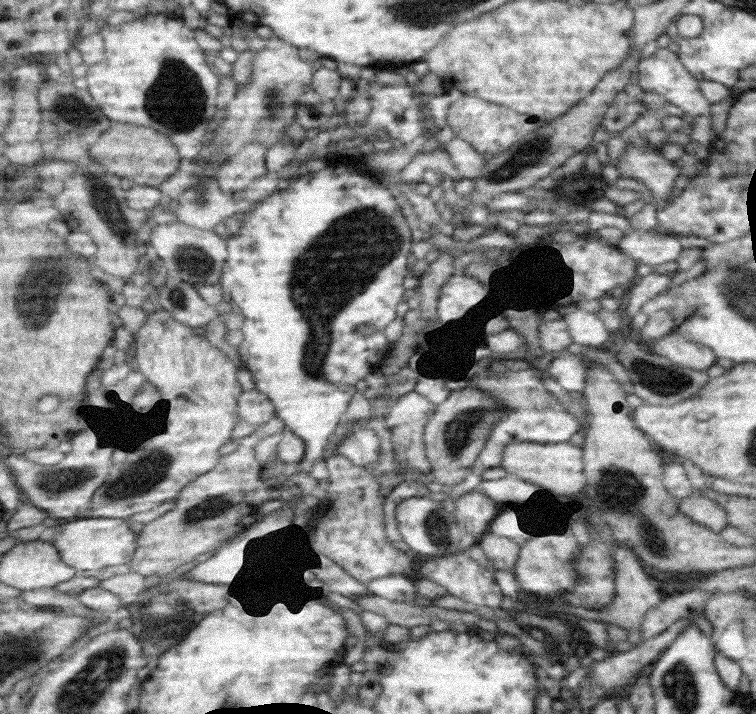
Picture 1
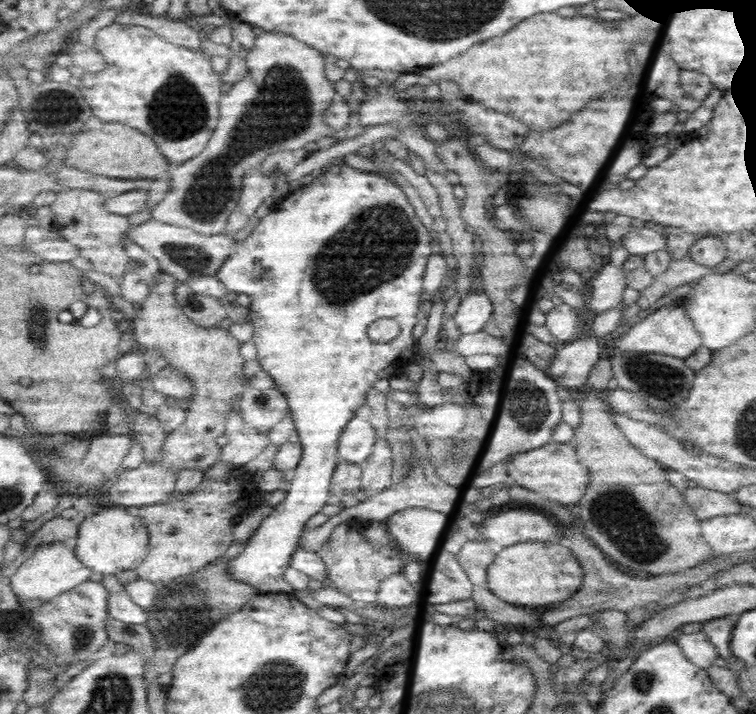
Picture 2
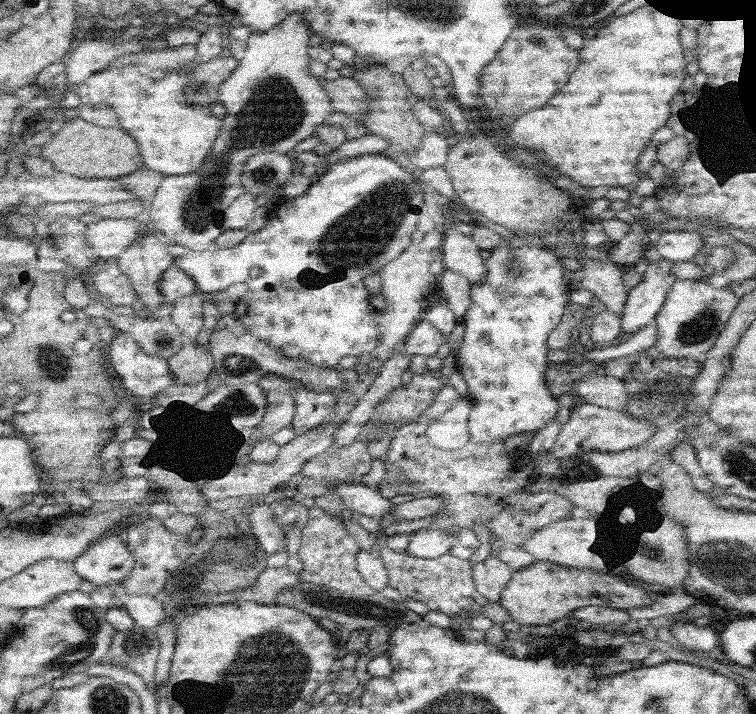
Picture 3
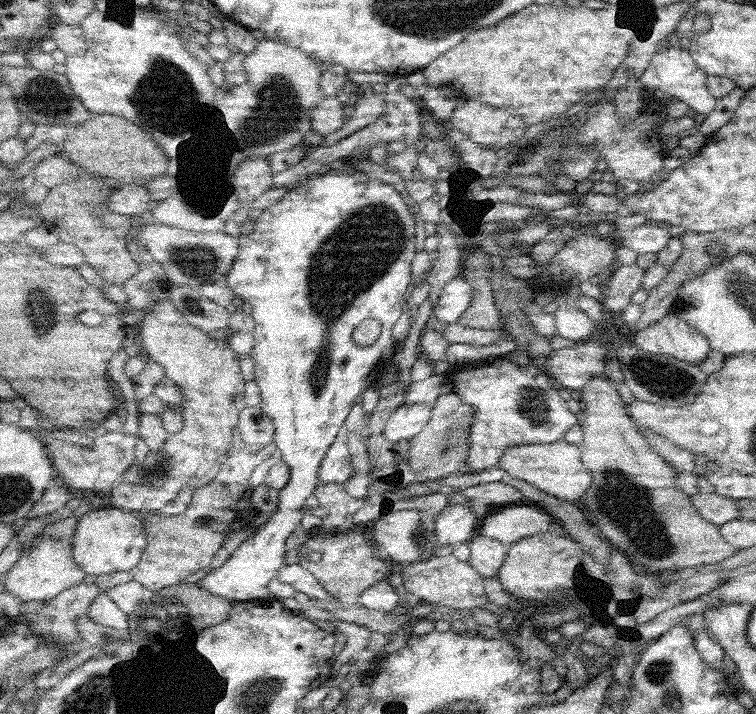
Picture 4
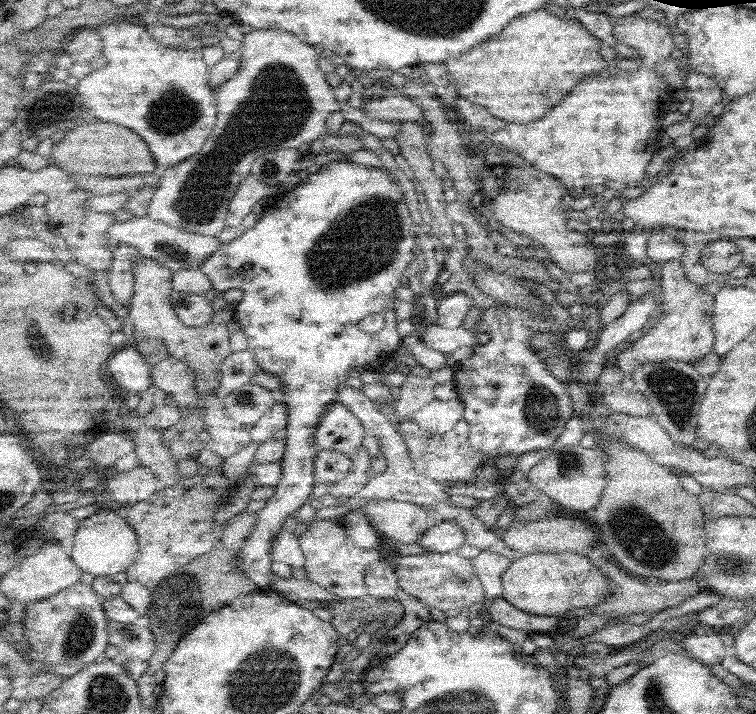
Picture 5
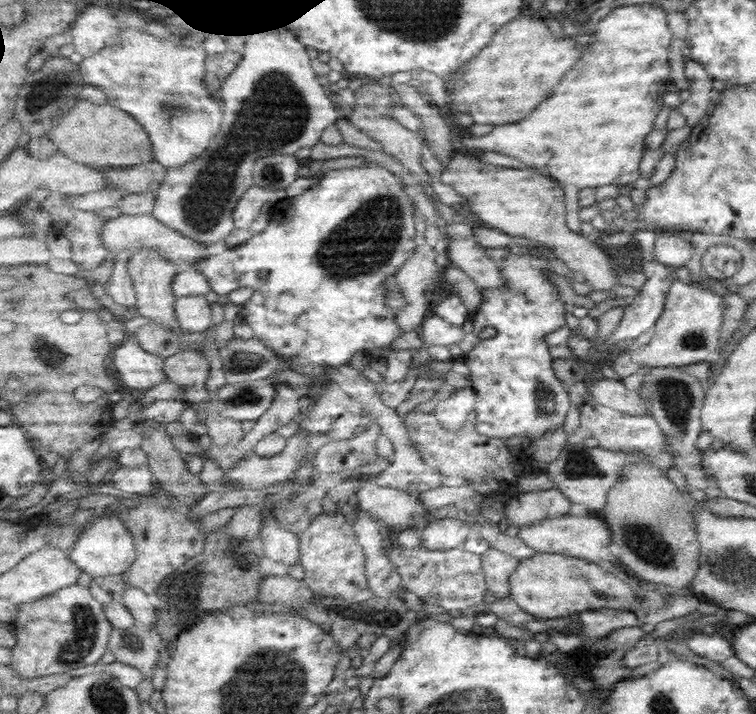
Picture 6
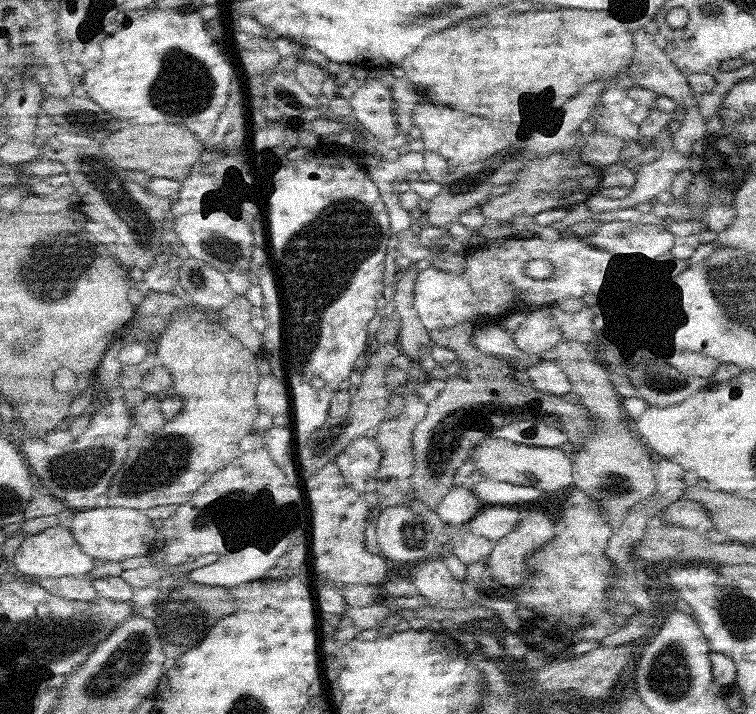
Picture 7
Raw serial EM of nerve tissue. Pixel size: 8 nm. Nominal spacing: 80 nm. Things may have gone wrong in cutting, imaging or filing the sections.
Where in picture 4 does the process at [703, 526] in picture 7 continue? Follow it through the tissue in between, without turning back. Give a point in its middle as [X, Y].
[721, 510]

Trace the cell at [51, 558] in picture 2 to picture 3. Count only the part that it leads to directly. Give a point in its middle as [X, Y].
[49, 579]

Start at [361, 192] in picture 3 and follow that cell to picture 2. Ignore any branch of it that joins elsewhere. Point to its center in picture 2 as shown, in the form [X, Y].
[348, 249]

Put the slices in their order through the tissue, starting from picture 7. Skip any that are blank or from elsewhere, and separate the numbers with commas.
7, 1, 4, 2, 5, 6, 3

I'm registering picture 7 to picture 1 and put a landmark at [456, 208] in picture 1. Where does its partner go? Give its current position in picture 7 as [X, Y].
[429, 209]

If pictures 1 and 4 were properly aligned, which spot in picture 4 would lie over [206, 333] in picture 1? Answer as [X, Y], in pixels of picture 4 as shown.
[218, 337]

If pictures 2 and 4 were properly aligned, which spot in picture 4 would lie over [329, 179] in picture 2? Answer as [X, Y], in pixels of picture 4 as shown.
[327, 179]

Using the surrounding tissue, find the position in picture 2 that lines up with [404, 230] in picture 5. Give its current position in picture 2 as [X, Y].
[416, 235]

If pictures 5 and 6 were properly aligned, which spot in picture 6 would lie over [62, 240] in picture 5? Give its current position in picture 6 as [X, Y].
[66, 240]

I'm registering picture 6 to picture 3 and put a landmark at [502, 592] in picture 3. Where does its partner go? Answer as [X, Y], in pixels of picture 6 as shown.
[510, 589]

